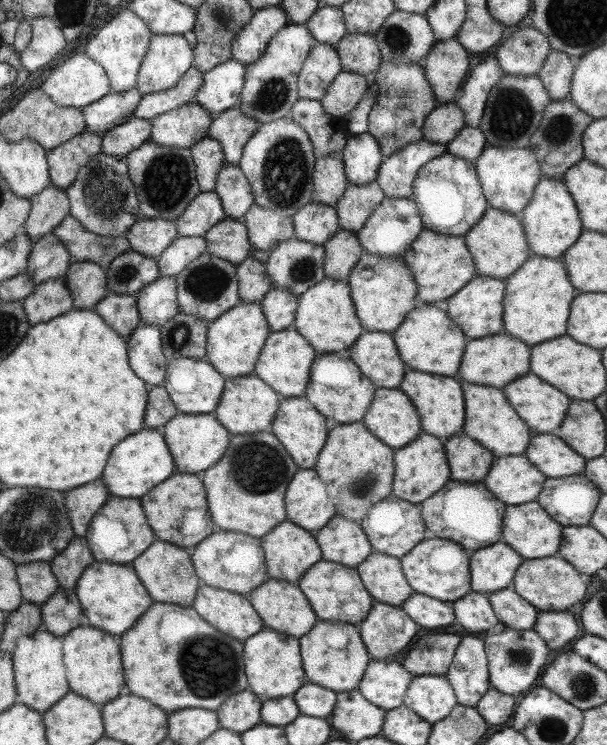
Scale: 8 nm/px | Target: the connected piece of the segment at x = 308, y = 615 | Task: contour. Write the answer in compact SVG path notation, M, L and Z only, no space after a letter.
M267 577L263 584L257 586L247 595L247 600L259 615L264 628L295 637L296 639L307 634L318 620L315 612L311 609L305 596L299 592L299 589L295 588L293 584L282 580Z

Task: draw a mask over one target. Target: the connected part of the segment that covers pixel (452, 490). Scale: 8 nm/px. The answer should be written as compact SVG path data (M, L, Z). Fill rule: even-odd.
M449 480L438 492L420 504L420 516L430 537L450 540L461 545L467 552L485 548L499 542L505 506L484 486Z

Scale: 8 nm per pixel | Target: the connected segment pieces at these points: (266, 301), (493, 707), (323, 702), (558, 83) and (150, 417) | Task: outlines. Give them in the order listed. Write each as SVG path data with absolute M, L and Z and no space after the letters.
M272 287L260 302L261 311L269 325L269 332L280 331L291 327L294 320L298 297L283 287Z
M490 686L477 701L475 710L487 724L503 724L503 722L508 724L513 706L515 706L513 695L505 695Z
M305 682L291 697L299 713L319 719L332 714L336 702L336 692L311 682Z
M550 50L541 68L535 74L539 77L549 98L558 101L568 97L573 74L574 61L564 52Z
M162 385L149 387L146 402L142 428L160 430L177 413Z

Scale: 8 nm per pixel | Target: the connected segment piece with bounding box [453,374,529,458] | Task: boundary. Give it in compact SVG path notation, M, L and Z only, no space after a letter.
M457 374L453 378L461 384L465 404L465 418L461 432L471 436L475 442L479 442L495 458L524 455L529 444L529 428L523 424L523 420L511 408L507 399L503 396L503 392L497 390L497 388L471 384L459 379Z

